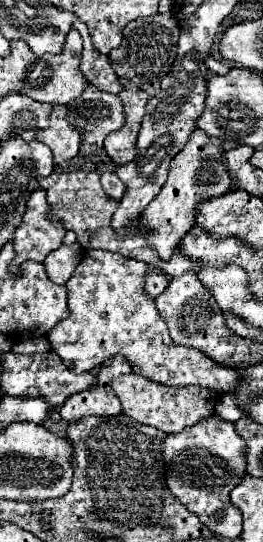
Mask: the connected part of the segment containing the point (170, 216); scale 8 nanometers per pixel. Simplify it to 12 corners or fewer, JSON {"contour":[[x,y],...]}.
{"contour":[[194,130],[142,212],[168,260],[202,198],[234,190],[222,154],[238,144]]}

